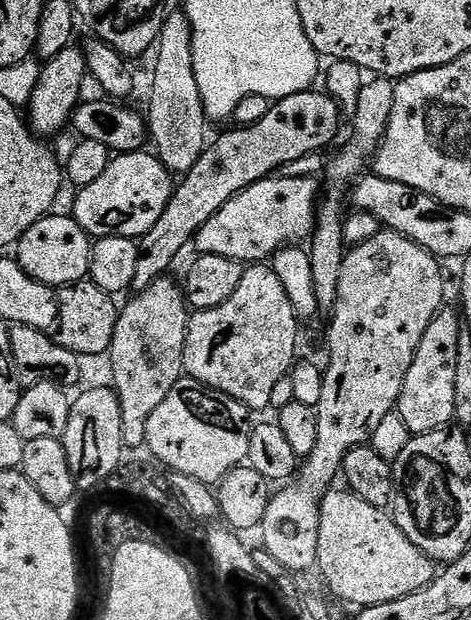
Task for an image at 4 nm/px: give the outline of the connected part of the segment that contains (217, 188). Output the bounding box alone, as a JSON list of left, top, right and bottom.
[129,89,339,291]

